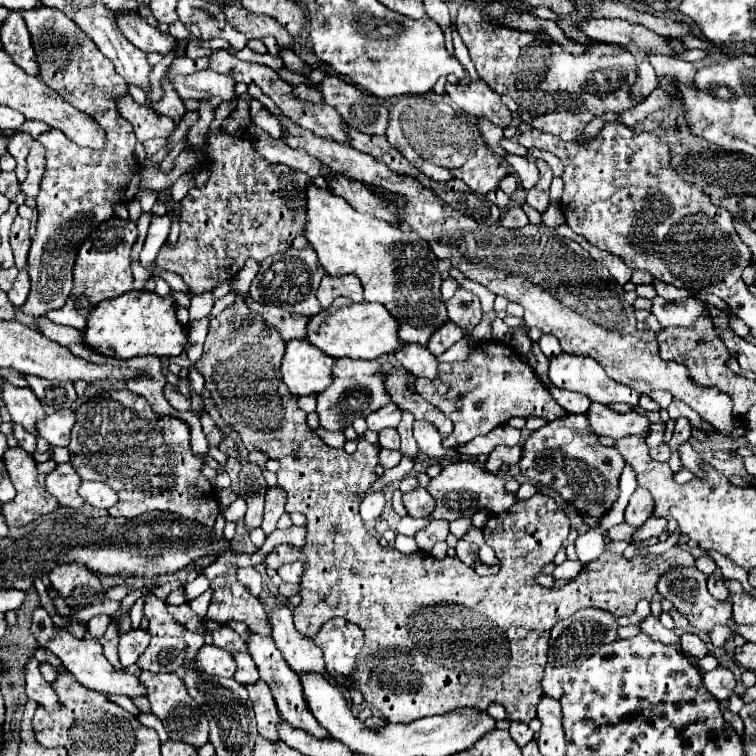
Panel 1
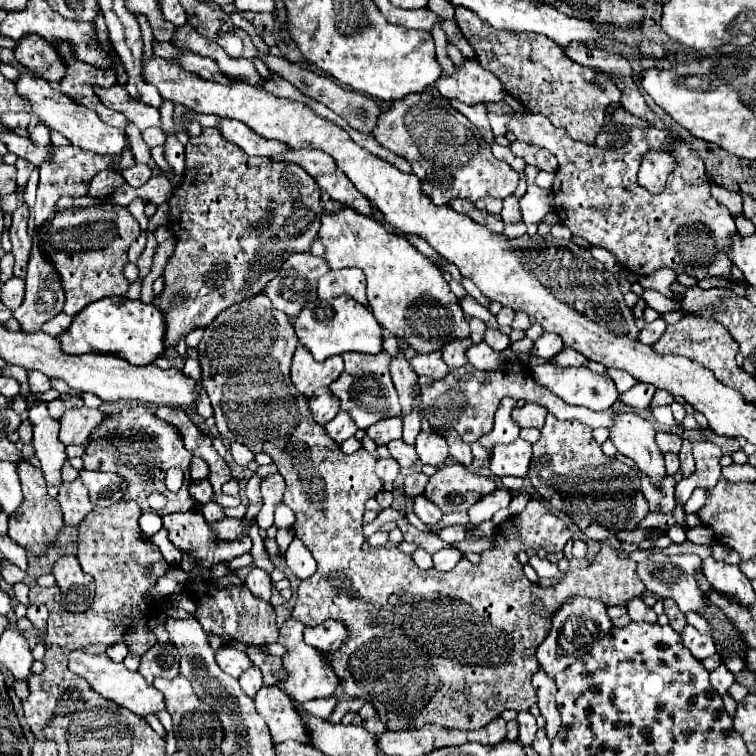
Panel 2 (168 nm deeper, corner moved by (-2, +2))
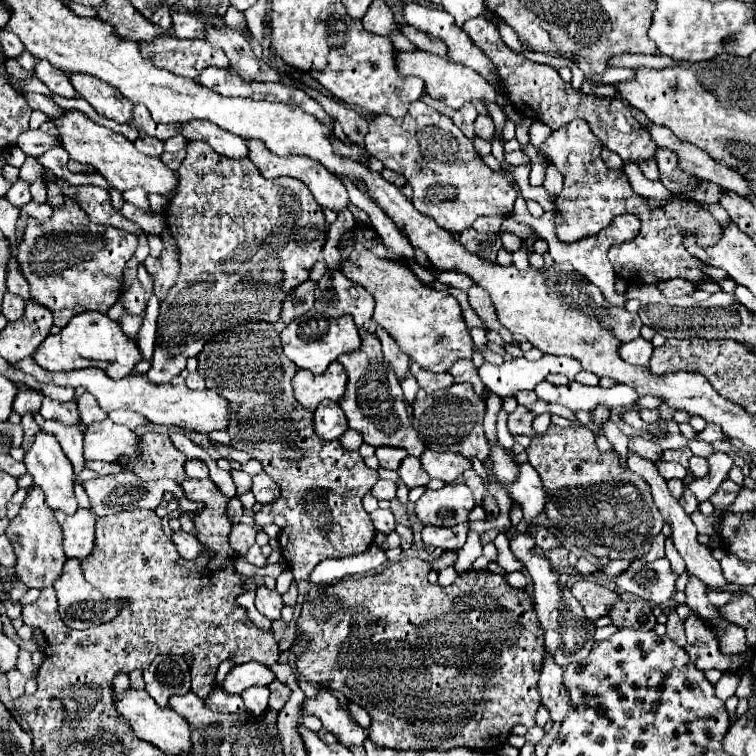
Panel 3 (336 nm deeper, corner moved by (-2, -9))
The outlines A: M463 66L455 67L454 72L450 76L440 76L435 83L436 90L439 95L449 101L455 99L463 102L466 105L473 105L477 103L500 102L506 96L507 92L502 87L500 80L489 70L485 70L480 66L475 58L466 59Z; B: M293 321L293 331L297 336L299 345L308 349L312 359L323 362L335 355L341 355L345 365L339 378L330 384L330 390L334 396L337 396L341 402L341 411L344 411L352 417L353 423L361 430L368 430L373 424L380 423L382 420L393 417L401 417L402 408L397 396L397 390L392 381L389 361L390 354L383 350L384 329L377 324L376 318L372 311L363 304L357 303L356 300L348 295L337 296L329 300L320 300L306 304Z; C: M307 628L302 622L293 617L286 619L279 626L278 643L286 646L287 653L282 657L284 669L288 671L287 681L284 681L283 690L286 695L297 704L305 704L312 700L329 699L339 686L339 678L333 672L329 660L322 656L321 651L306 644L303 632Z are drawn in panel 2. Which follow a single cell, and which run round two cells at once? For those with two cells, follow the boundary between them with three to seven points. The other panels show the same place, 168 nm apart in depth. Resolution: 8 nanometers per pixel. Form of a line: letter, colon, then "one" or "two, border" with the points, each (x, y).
A: one
B: two, border (382, 348), (378, 353), (374, 354), (351, 350), (343, 351), (340, 354)
C: one

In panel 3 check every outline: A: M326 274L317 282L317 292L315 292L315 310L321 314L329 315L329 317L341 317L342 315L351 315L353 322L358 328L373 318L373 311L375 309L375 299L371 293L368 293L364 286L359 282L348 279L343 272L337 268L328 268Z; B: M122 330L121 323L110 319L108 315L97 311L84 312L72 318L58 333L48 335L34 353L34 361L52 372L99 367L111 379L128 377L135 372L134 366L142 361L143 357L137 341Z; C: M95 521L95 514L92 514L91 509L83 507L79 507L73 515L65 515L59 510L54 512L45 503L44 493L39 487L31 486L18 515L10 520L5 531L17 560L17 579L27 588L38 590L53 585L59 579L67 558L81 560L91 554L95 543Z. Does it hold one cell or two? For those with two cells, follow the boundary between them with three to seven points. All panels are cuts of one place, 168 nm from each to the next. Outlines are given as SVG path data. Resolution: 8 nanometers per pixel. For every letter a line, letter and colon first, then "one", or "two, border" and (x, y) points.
A: one
B: one
C: two, border (55, 512), (53, 515), (61, 528), (63, 552), (67, 557)

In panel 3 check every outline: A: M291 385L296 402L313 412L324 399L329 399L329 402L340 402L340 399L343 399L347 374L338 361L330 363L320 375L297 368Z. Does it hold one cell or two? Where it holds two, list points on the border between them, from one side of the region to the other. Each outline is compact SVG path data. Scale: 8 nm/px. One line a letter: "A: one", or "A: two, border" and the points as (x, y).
A: one

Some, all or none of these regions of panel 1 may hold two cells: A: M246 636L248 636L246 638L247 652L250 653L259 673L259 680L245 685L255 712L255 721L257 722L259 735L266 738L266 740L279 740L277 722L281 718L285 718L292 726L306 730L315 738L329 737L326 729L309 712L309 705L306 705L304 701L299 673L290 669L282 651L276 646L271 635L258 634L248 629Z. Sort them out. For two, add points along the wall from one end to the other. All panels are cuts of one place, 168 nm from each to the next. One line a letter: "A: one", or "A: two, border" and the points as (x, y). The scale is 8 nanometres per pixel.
A: two, border (259, 679), (269, 688), (276, 709), (281, 717)

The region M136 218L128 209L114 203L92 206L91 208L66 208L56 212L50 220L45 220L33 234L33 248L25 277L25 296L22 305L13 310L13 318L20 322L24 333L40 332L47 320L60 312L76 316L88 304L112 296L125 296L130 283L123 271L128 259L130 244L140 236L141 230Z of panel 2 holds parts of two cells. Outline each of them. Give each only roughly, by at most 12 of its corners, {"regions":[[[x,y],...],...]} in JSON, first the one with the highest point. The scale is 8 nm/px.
{"regions":[[[66,208],[39,226],[64,315],[125,296],[141,233],[128,209]],[[33,234],[24,300],[13,318],[40,332],[62,312],[60,275]]]}

